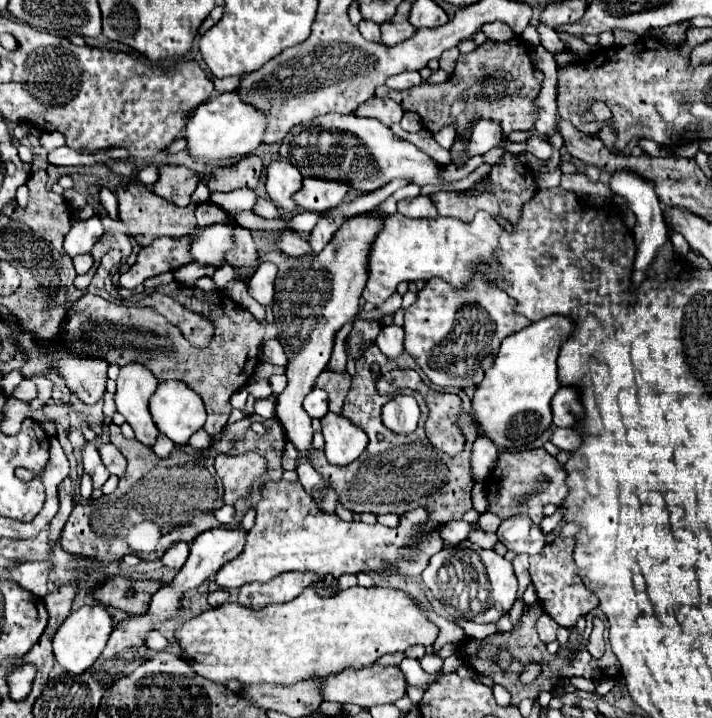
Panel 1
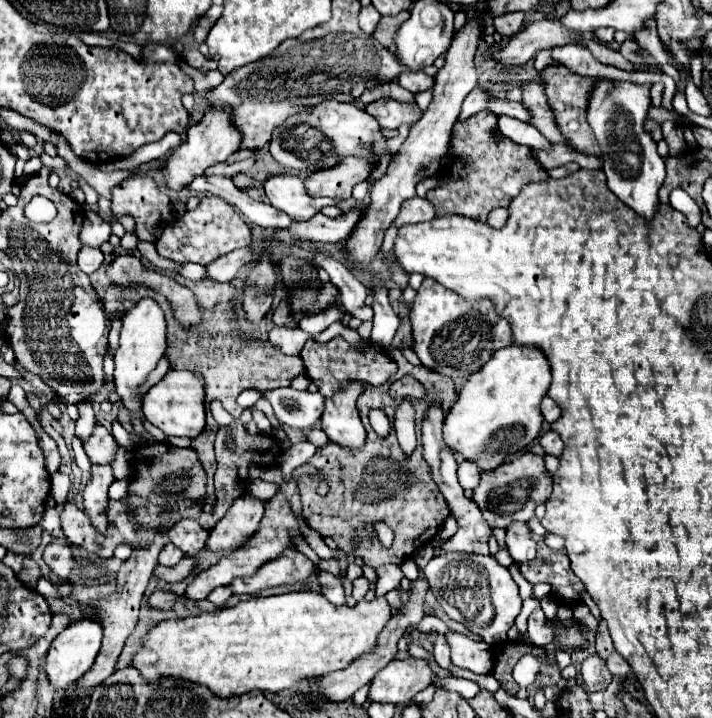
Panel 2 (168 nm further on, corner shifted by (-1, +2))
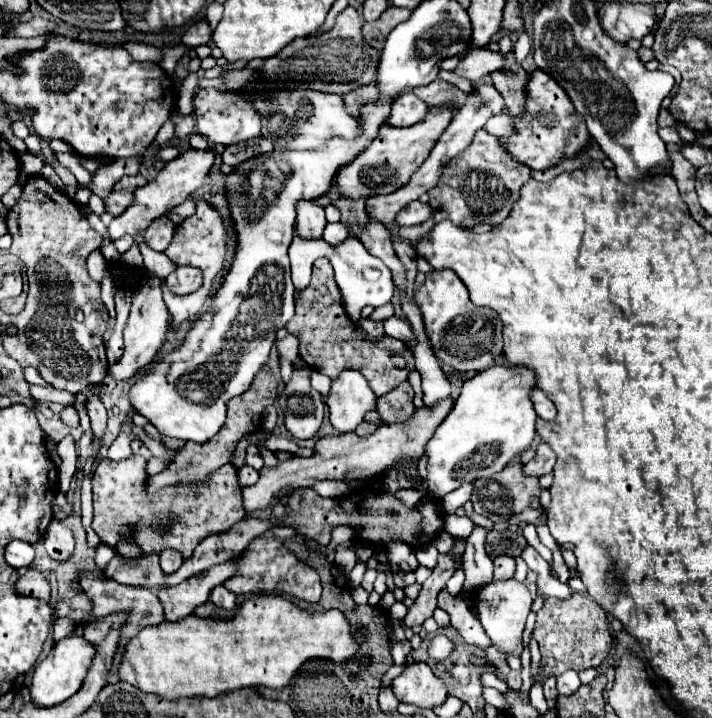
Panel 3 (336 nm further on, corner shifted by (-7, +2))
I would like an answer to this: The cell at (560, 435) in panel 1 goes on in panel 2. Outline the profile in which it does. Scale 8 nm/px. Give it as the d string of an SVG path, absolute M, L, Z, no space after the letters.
M553 430L545 432L545 434L539 438L539 444L543 446L543 454L561 456L561 452L563 452L563 440L561 440L559 434L555 434Z

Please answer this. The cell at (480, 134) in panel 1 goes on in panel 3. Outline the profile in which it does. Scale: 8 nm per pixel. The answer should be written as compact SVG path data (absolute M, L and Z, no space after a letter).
M441 108L439 114L429 112L429 118L425 118L425 122L419 122L417 126L395 128L395 126L383 124L379 128L377 138L363 152L359 152L349 164L341 166L339 172L335 174L335 184L339 188L339 194L343 198L357 200L357 198L369 198L375 194L389 194L401 188L417 170L417 166L421 166L421 162L429 156L429 150L445 132L451 118L453 114L449 112L449 108Z

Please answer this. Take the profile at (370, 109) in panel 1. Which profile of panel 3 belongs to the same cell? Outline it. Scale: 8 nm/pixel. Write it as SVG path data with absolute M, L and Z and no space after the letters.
M413 92L401 94L393 106L391 106L391 116L387 118L389 126L413 126L421 122L427 116L429 106L417 98Z

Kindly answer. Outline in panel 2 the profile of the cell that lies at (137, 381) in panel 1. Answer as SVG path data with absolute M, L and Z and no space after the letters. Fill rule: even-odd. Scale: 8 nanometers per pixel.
M141 298L129 312L123 314L123 328L121 328L121 340L119 348L115 352L115 386L119 396L123 398L125 408L133 416L133 426L135 432L141 434L145 428L139 422L137 410L141 410L141 398L137 398L137 388L145 382L147 374L157 366L159 358L165 352L165 318L161 306L153 298ZM125 400L135 400L135 402L125 402Z

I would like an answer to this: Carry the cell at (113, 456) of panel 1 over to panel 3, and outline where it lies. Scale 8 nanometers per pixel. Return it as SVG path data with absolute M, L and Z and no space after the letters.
M93 396L93 398L89 400L87 414L89 414L89 418L91 418L91 428L93 428L95 440L101 440L103 434L107 432L107 410L105 410L103 402L101 402L97 396Z

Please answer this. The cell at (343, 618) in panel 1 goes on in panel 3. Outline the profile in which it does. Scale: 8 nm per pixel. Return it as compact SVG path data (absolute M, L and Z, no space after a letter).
M265 594L245 600L233 620L199 618L191 614L177 622L163 620L157 626L145 626L135 638L131 638L131 642L125 648L127 652L119 668L119 678L137 686L139 690L153 692L173 700L181 696L215 698L225 692L259 686L281 690L291 682L291 676L295 676L295 672L311 658L313 660L323 658L339 666L345 664L349 658L355 656L355 652L359 652L359 640L353 636L349 620L339 610L309 612L283 596Z

